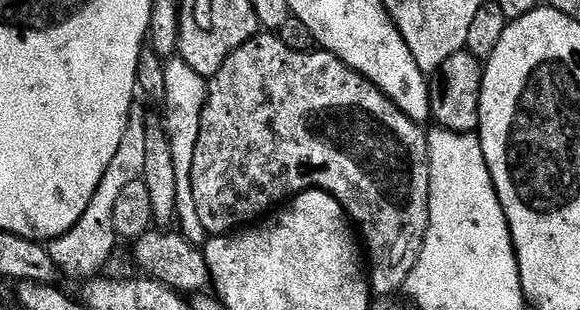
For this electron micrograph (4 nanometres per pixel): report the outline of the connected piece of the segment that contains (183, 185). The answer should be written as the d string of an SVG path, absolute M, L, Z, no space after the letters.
M174 57L164 69L164 108L166 136L172 145L172 165L176 169L177 230L192 245L202 247L208 236L200 217L196 217L196 200L192 197L192 157L196 157L196 140L200 138L200 121L206 104L207 76L196 73L181 57Z

